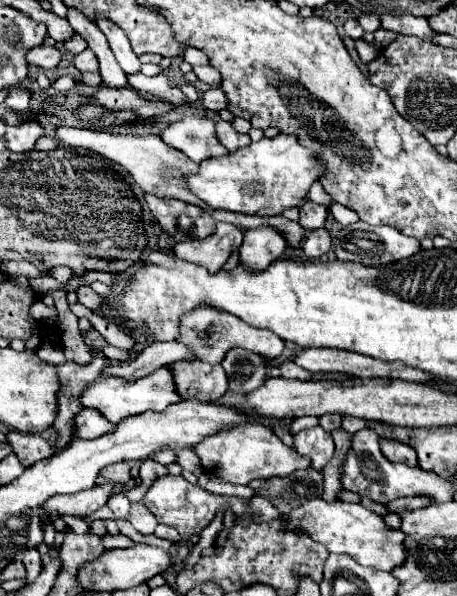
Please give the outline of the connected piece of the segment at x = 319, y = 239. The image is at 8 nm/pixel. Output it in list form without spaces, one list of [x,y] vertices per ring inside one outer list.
[[[317,228],[313,232],[307,232],[305,238],[303,238],[301,248],[309,258],[317,260],[331,250],[331,234],[325,228]]]

